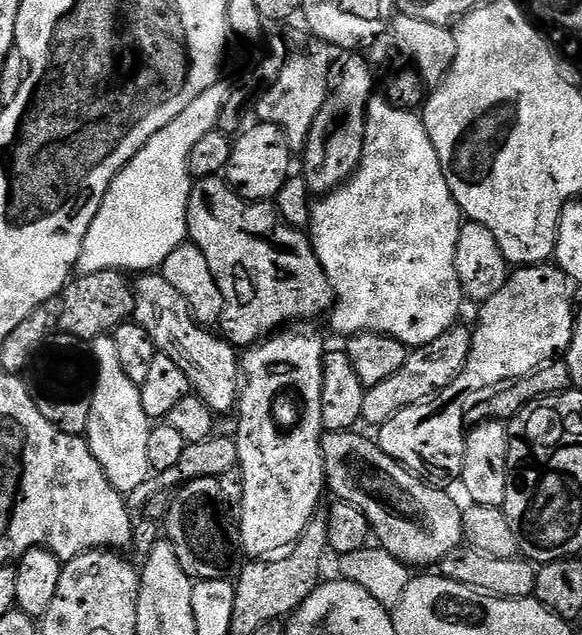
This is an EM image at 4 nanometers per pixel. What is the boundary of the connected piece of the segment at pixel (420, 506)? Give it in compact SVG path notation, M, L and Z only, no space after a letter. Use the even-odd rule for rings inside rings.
M355 430L351 431L329 431L325 434L324 438L320 441L320 448L322 449L322 457L324 458L324 477L326 480L326 487L329 492L332 491L336 494L335 498L342 503L349 503L354 505L358 509L362 509L362 513L366 513L366 521L370 521L372 526L372 533L375 542L379 544L385 551L389 551L395 559L408 564L412 569L428 569L431 565L439 565L442 561L442 557L446 557L446 553L454 553L456 547L461 546L465 542L464 538L464 512L461 504L456 504L450 496L444 491L439 491L436 487L431 487L428 483L423 483L421 476L417 472L412 471L410 468L404 466L403 463L399 463L394 457L390 457L387 453L380 448L379 442L375 438L367 439L364 435L356 435Z

